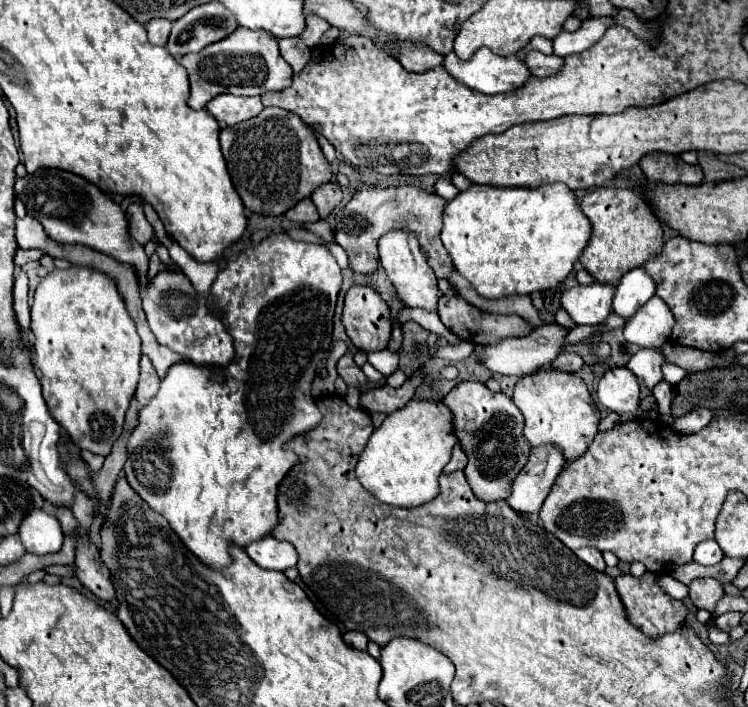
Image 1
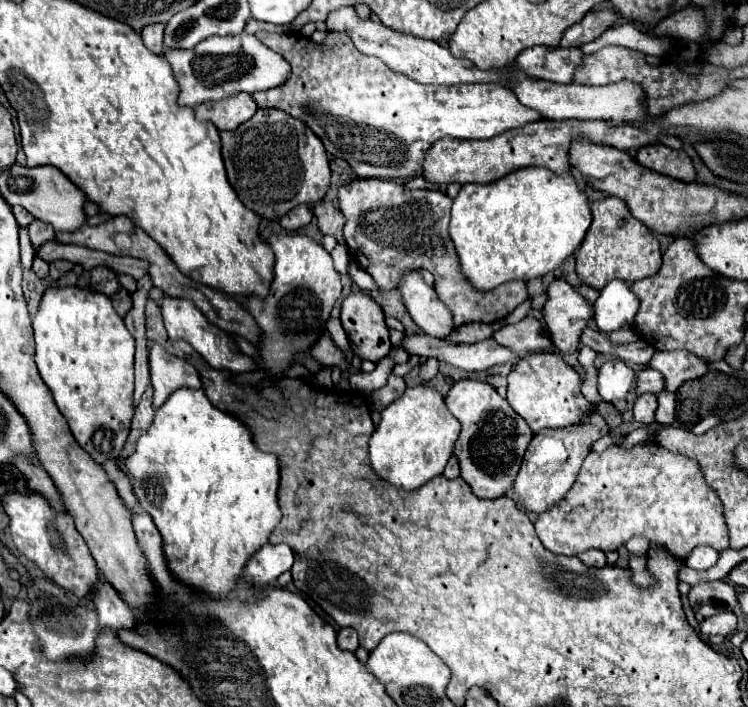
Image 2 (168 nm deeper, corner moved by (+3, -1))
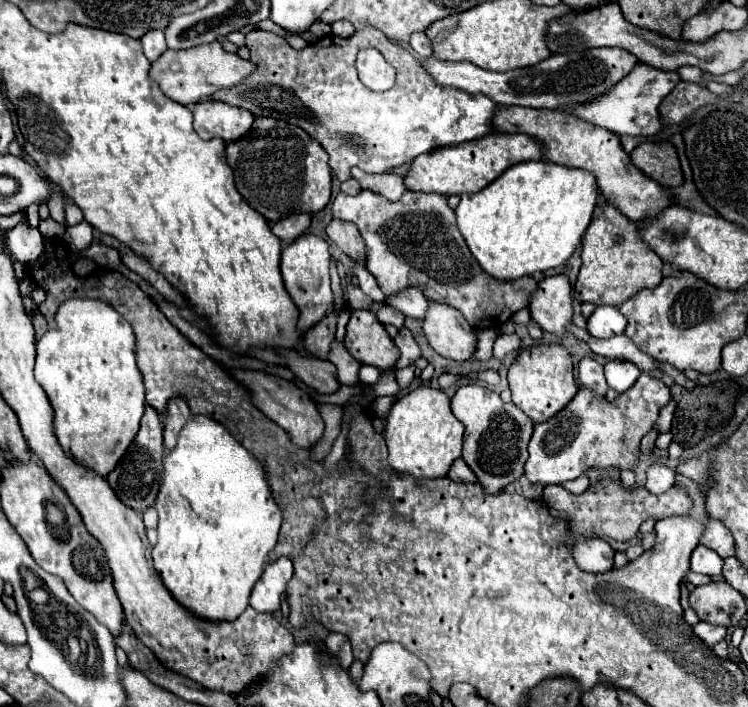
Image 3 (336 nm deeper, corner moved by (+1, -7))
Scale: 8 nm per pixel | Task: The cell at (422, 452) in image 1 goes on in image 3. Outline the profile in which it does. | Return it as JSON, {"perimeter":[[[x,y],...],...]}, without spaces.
{"perimeter":[[[418,386],[396,400],[386,418],[384,438],[388,446],[388,466],[414,478],[442,478],[462,454],[462,434],[462,422],[450,412],[450,398],[442,390]]]}

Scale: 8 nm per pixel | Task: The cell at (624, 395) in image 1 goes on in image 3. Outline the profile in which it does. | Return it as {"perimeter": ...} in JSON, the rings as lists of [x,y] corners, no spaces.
{"perimeter":[[[610,360],[604,366],[606,372],[606,382],[612,390],[616,390],[618,394],[630,390],[634,386],[634,382],[638,380],[638,376],[642,374],[632,362],[622,362],[622,360]]]}

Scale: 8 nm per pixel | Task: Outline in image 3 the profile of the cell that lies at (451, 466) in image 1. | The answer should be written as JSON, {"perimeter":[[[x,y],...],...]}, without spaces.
{"perimeter":[[[458,458],[458,460],[452,464],[452,468],[450,468],[450,472],[448,472],[448,478],[454,480],[454,482],[474,482],[474,480],[476,480],[476,476],[472,474],[472,470],[466,466],[466,462],[464,462],[462,458]]]}

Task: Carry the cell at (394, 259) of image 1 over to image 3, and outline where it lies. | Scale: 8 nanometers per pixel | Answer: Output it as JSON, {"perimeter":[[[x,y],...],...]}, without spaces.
{"perimeter":[[[428,300],[428,312],[422,320],[422,330],[430,346],[440,356],[458,362],[472,358],[476,348],[476,332],[452,306],[442,306],[436,300]]]}

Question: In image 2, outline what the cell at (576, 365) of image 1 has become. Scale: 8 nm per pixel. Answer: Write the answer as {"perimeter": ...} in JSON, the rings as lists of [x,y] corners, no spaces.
{"perimeter":[[[554,280],[546,296],[542,316],[554,346],[562,352],[576,352],[580,334],[594,314],[592,306],[566,280]]]}

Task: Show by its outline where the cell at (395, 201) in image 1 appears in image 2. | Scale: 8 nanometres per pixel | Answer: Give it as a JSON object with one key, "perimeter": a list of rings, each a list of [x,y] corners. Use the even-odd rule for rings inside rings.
{"perimeter":[[[378,178],[354,180],[354,182],[340,186],[340,190],[338,190],[338,208],[348,218],[346,226],[344,226],[344,240],[346,240],[348,252],[376,280],[376,284],[382,290],[394,290],[398,286],[404,270],[430,270],[434,274],[436,294],[452,310],[456,326],[470,324],[470,322],[486,322],[486,324],[498,322],[494,318],[504,320],[508,314],[512,314],[512,310],[516,306],[520,306],[524,300],[528,300],[526,282],[520,282],[520,280],[506,282],[504,286],[498,286],[496,290],[490,290],[490,292],[480,292],[480,290],[472,288],[470,282],[466,280],[466,276],[462,274],[462,270],[458,274],[458,256],[456,256],[452,238],[448,234],[450,206],[452,206],[452,200],[440,190],[408,190],[404,184],[400,184],[396,180],[378,180]],[[442,214],[444,214],[444,220],[442,220]],[[410,252],[412,252],[412,266],[410,266],[410,262],[408,264],[404,262],[410,256]],[[398,266],[410,266],[410,268],[398,268]]]}

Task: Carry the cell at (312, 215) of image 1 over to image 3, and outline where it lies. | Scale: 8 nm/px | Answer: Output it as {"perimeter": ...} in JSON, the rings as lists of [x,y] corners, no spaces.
{"perimeter":[[[290,214],[282,220],[278,220],[274,226],[272,226],[272,232],[280,238],[280,240],[286,240],[286,242],[292,242],[296,240],[298,236],[302,236],[310,226],[310,214]]]}

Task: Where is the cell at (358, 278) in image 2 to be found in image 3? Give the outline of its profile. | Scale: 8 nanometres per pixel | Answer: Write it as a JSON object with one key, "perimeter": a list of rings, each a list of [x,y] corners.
{"perimeter":[[[410,286],[388,296],[386,306],[400,310],[404,316],[422,316],[426,312],[426,298],[418,286]]]}

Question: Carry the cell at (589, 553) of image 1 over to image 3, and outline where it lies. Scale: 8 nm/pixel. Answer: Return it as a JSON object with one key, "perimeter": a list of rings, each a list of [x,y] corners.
{"perimeter":[[[582,540],[572,550],[576,564],[586,572],[606,572],[614,566],[614,550],[606,540]]]}

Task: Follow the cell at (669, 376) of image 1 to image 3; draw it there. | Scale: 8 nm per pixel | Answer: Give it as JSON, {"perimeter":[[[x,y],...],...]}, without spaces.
{"perimeter":[[[640,374],[636,384],[628,392],[620,394],[614,400],[614,404],[580,388],[578,396],[564,410],[560,410],[552,420],[546,420],[546,422],[534,426],[534,434],[528,444],[530,456],[526,460],[526,472],[524,472],[526,478],[530,480],[530,484],[544,488],[550,484],[564,484],[568,480],[576,480],[590,466],[632,468],[636,464],[636,458],[640,452],[642,436],[652,428],[654,420],[658,418],[660,408],[666,406],[668,400],[670,400],[670,388],[662,380],[652,378],[648,374]]]}

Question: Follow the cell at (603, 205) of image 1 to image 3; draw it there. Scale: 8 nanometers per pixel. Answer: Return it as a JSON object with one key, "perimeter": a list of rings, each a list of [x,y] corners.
{"perimeter":[[[612,204],[604,206],[596,216],[582,240],[582,266],[574,286],[574,294],[580,302],[614,304],[620,306],[626,298],[634,296],[642,288],[654,288],[662,280],[662,260],[644,244],[638,234],[636,222],[628,220]]]}

